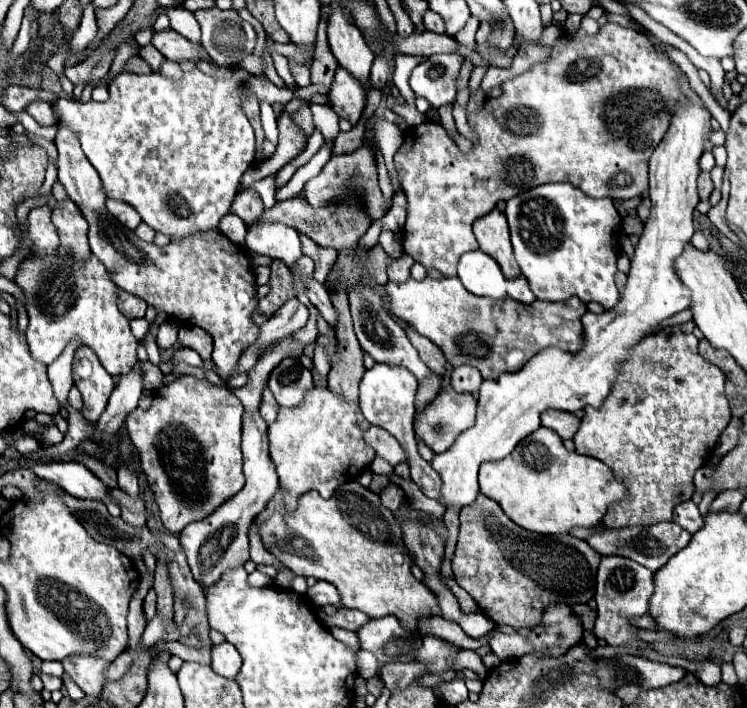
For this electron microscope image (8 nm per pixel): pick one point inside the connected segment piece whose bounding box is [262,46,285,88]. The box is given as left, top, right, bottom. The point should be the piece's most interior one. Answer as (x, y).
(269, 70)

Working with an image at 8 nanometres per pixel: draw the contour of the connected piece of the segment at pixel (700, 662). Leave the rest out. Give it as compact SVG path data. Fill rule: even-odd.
M695 658L693 660L697 670L693 672L705 686L715 686L721 682L721 668L719 664L715 662L709 662L709 660L703 660L703 658Z

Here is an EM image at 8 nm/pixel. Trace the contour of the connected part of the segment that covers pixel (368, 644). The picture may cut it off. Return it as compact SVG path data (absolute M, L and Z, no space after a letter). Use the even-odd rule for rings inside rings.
M383 616L357 630L363 650L377 656L379 664L413 662L423 638L417 630L405 628L395 616Z

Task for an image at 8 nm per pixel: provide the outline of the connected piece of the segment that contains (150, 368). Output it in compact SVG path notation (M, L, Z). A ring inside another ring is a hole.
M151 362L143 364L143 372L145 372L145 390L155 392L163 384L163 378L165 378L163 372L157 366L153 366Z

